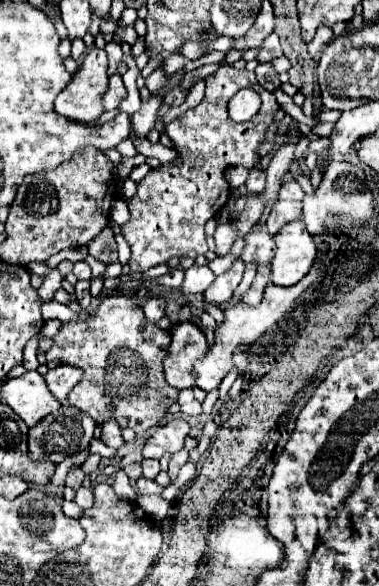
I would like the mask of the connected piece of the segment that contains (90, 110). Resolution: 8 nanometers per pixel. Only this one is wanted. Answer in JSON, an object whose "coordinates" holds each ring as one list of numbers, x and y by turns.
{"coordinates":[[95,49,89,55,85,55,85,59,81,61,81,67,73,75,71,83,55,99,55,111,71,121,85,121,85,123,97,121,103,115,103,95,105,95,107,87,109,87,109,83,107,83,107,55,105,55,105,51]]}

